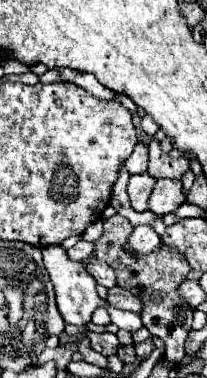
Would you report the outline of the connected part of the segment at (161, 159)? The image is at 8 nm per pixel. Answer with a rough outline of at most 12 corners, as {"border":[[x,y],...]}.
{"border":[[153,138],[149,170],[153,178],[181,180],[189,170],[187,158],[171,160]]}

